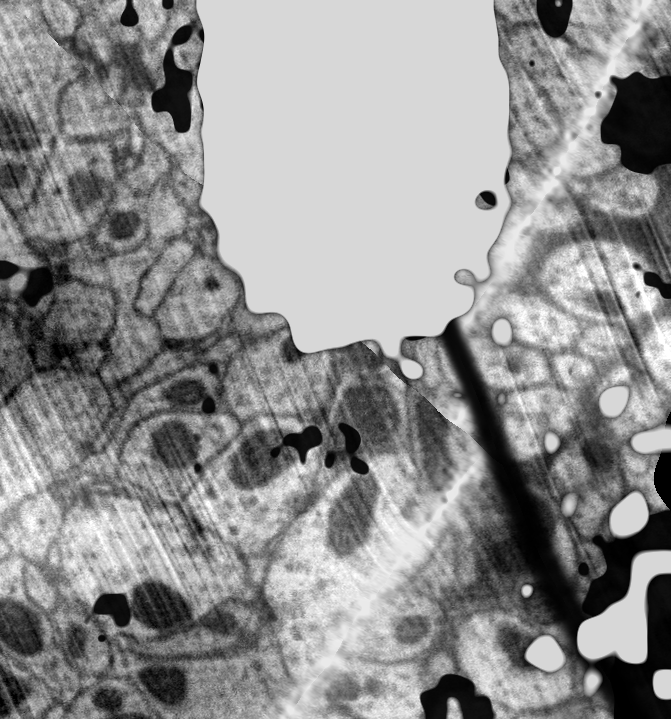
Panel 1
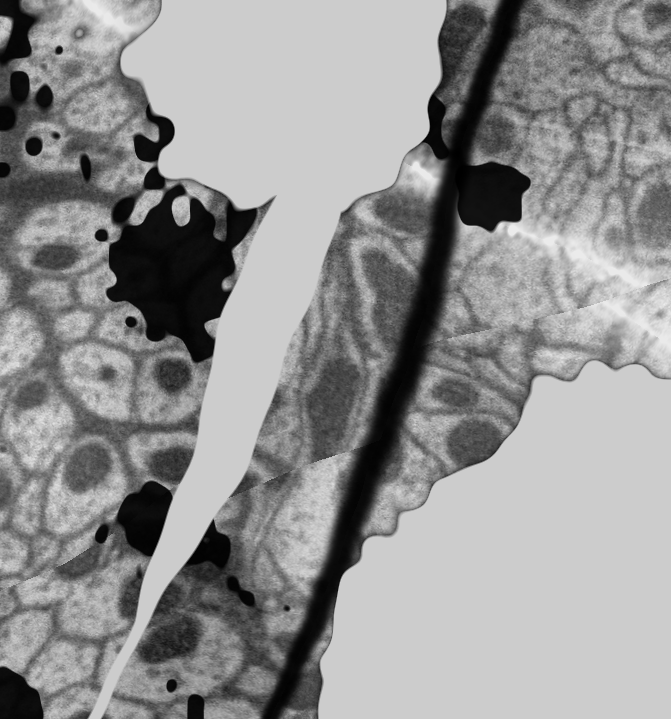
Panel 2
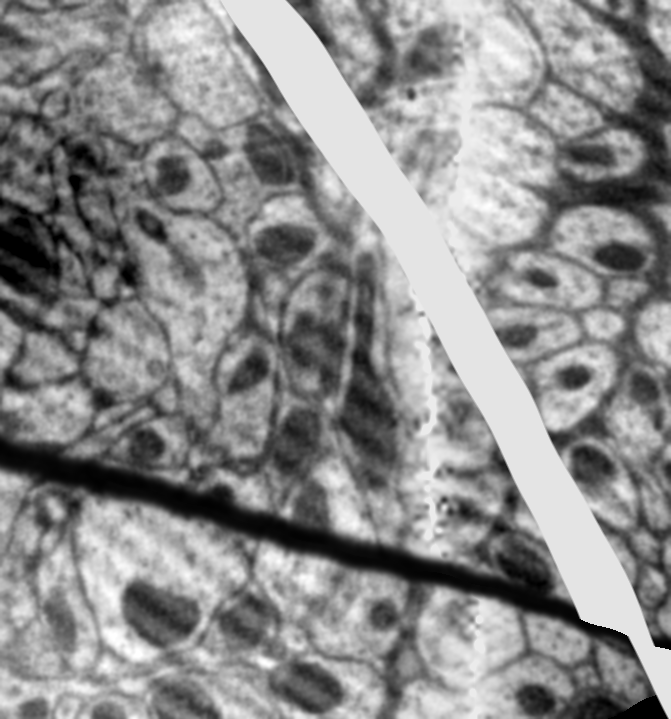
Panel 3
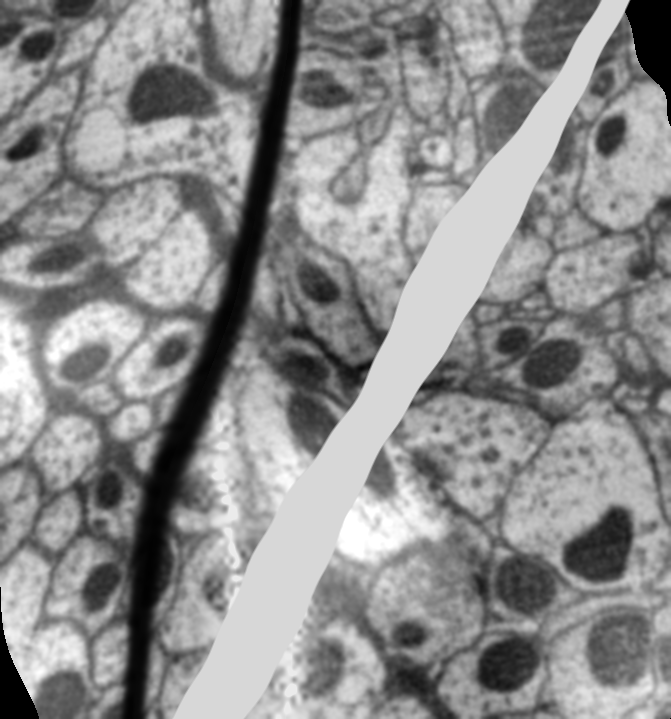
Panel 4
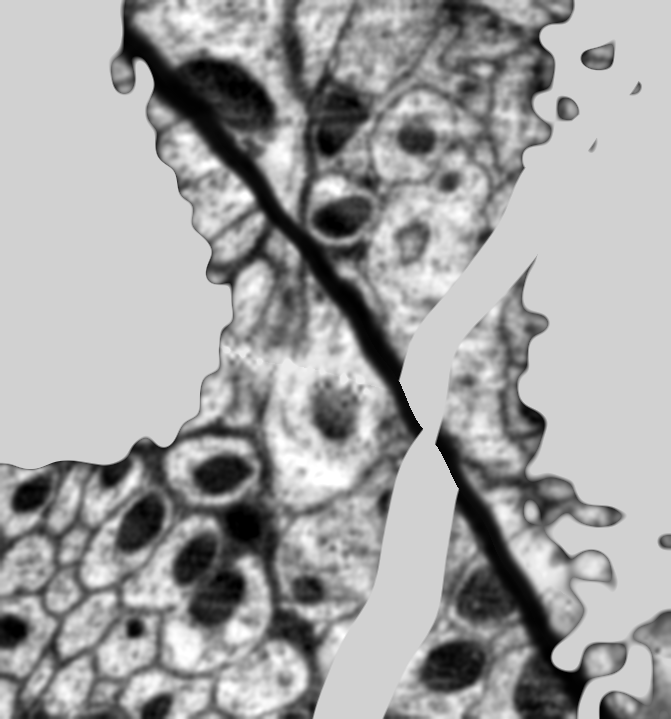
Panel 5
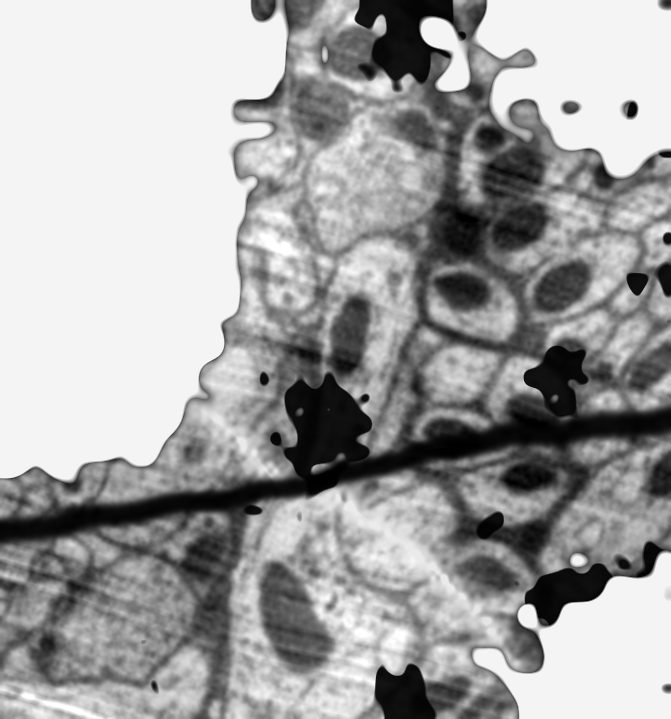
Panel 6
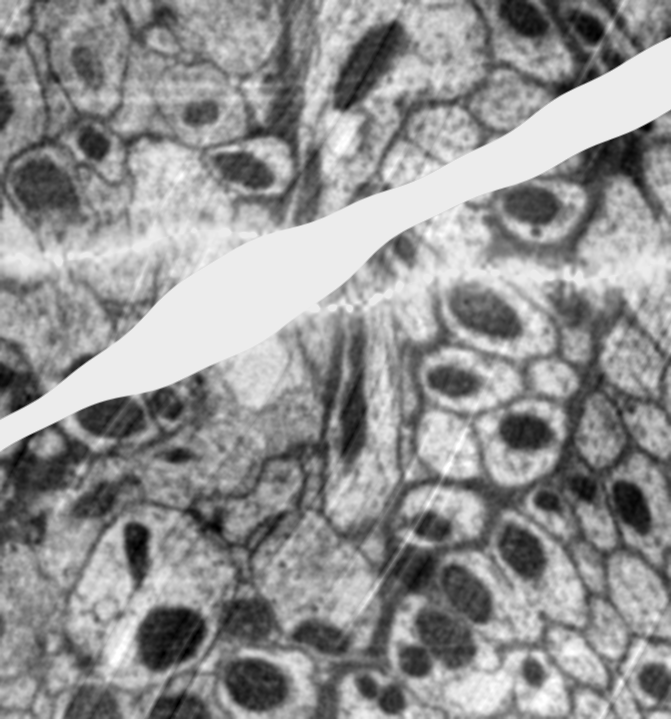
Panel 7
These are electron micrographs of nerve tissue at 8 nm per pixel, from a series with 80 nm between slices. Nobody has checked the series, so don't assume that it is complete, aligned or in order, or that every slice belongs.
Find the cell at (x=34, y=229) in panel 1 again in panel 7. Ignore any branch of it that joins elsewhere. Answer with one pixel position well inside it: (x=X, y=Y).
(x=43, y=184)

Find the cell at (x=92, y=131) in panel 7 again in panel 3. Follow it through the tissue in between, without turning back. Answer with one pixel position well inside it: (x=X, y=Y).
(x=105, y=283)

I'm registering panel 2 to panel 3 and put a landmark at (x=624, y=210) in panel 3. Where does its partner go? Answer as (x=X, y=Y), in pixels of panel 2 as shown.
(x=62, y=205)

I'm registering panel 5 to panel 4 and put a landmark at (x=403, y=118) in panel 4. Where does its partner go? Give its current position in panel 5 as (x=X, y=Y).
(x=479, y=177)

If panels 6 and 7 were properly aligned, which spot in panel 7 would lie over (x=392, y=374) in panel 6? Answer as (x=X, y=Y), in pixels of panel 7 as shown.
(x=402, y=425)

